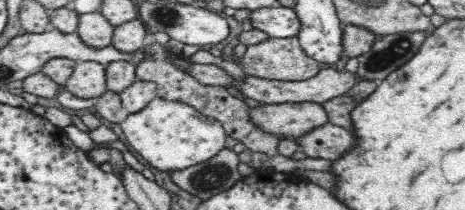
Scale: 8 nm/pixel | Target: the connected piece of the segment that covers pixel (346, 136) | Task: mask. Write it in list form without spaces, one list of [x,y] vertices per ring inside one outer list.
[[[329,121],[298,139],[298,149],[304,150],[309,159],[321,160],[341,158],[356,145],[356,135],[344,127]]]

